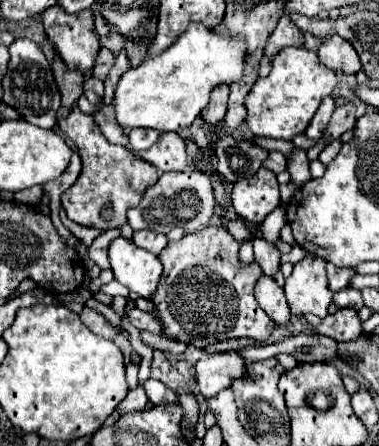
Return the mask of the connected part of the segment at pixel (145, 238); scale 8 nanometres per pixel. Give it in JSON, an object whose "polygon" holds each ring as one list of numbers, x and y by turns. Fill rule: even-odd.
{"polygon":[[135,231,133,241,139,247,151,251,153,255,159,255,167,245,167,237,163,233,155,233,155,231]]}

